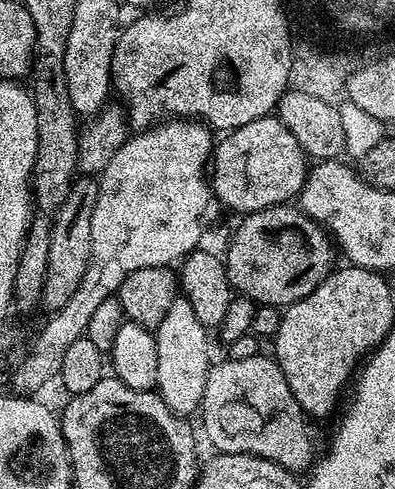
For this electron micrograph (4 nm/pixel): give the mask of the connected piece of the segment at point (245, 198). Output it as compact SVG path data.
M267 116L260 120L252 120L252 124L244 124L240 128L229 131L223 142L219 141L212 151L212 194L222 206L235 210L238 216L245 216L263 210L269 206L280 206L297 199L302 192L308 173L308 159L300 148L296 136L284 128L277 117Z

